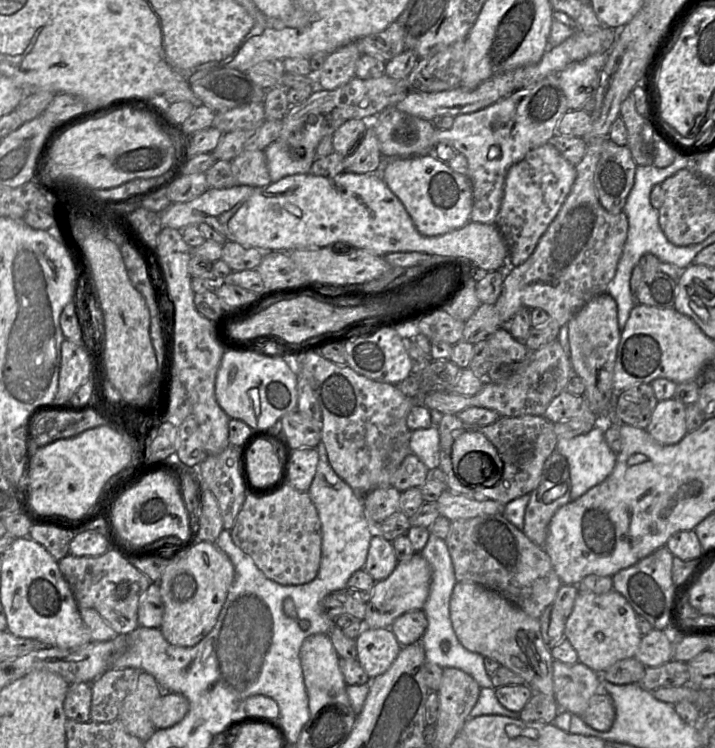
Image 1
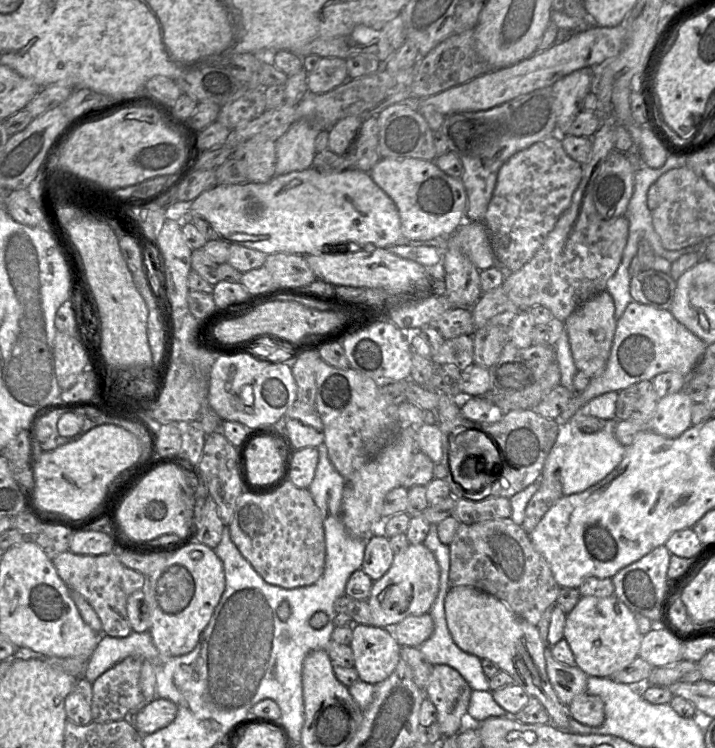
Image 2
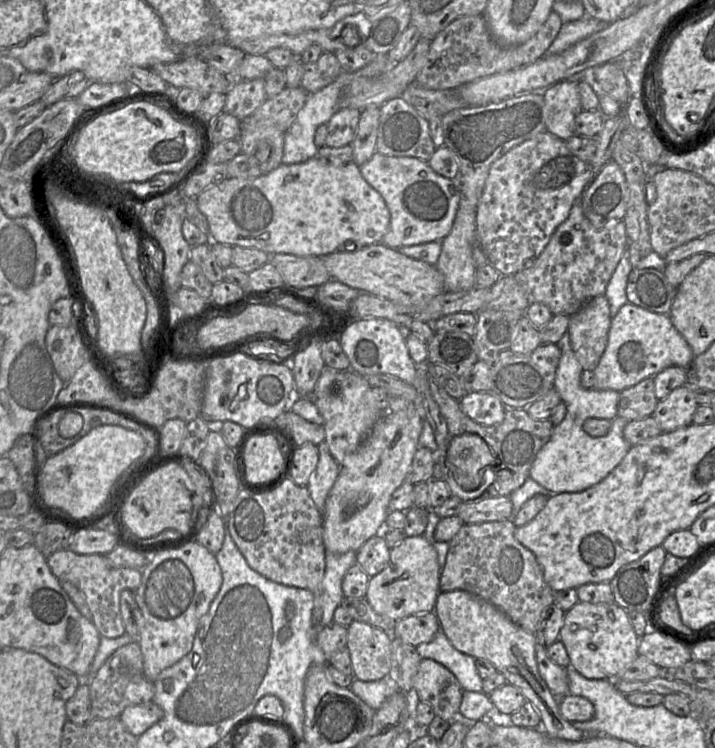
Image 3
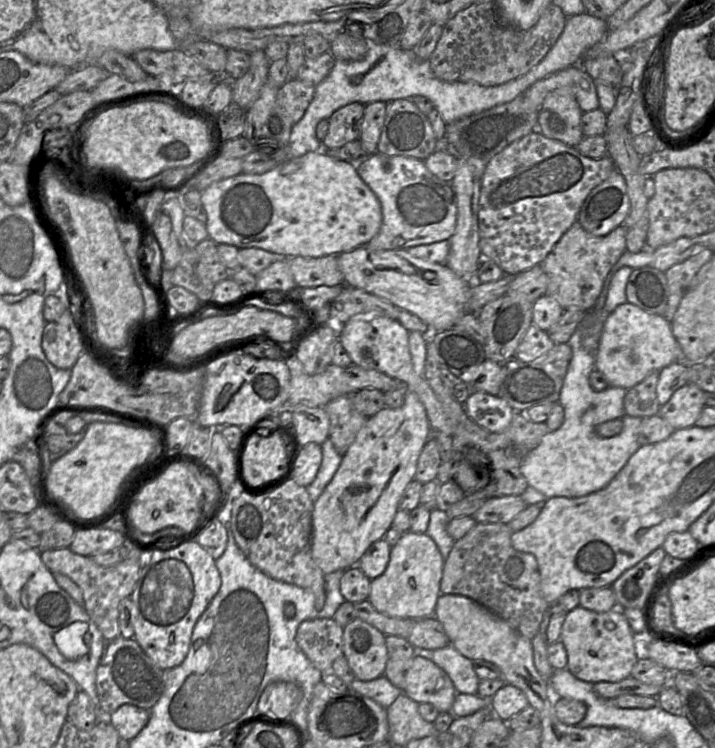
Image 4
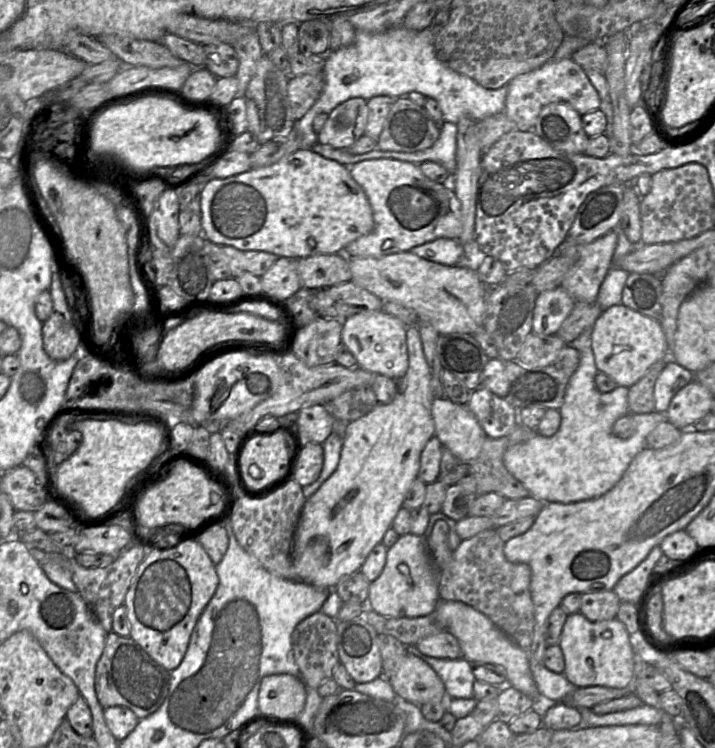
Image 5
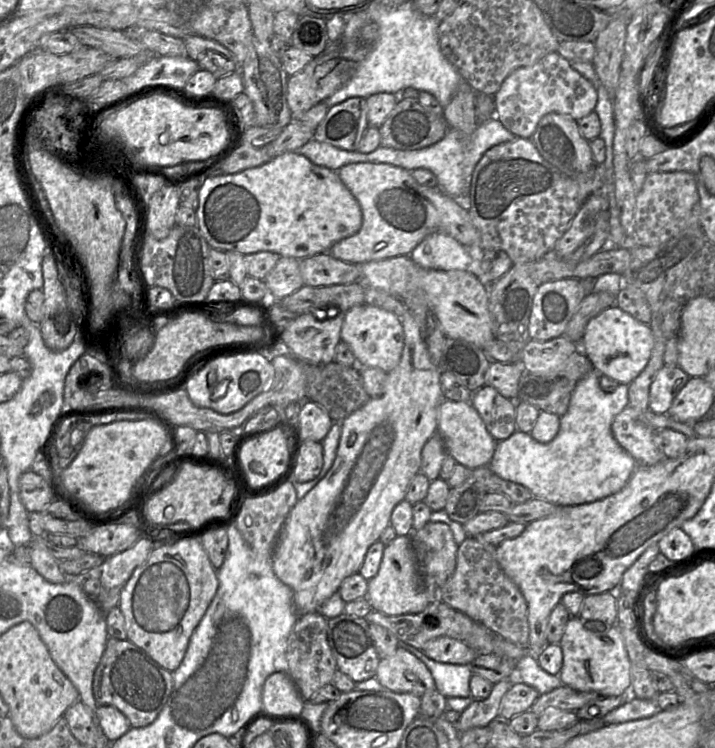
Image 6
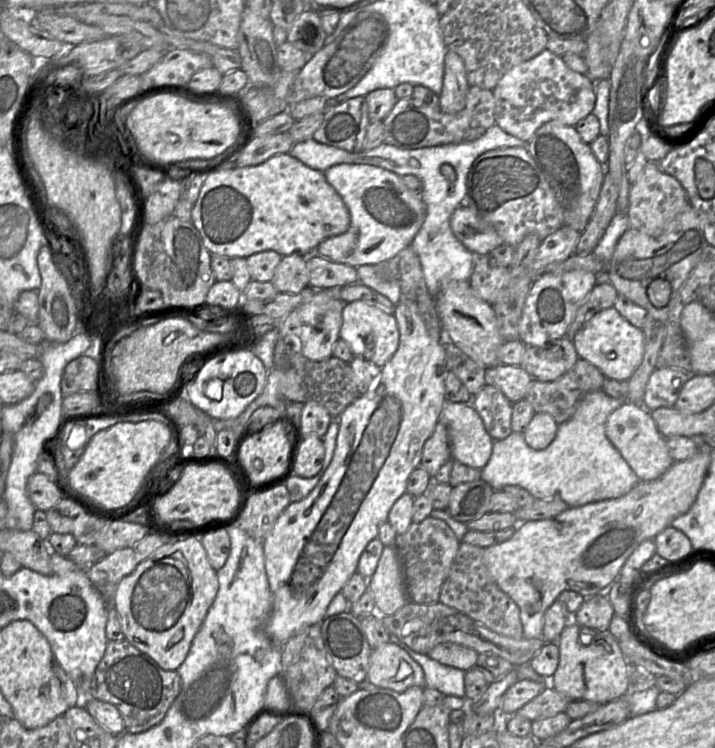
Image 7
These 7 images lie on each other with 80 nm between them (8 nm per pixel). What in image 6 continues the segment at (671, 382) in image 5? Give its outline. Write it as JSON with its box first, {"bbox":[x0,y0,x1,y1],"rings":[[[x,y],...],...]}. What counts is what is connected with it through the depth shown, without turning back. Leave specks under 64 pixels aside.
{"bbox":[649,365,690,413],"rings":[[[664,365],[656,374],[649,390],[649,410],[668,413],[672,401],[690,376],[678,365]]]}

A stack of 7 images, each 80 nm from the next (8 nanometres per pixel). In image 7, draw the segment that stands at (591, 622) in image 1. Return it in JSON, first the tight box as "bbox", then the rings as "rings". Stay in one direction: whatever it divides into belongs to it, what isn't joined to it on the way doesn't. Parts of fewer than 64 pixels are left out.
{"bbox":[549,621,629,704],"rings":[[[569,621],[558,640],[559,663],[549,679],[549,685],[570,700],[588,700],[598,704],[624,697],[629,692],[629,662],[619,646],[619,641],[609,631],[595,637],[581,632],[577,623]]]}

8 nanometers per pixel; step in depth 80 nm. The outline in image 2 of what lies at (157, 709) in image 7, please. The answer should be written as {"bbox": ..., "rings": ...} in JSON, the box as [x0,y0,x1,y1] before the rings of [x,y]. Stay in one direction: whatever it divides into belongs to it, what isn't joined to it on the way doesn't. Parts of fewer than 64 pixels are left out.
{"bbox":[92,656,146,723],"rings":[[[130,656],[118,662],[92,683],[92,717],[100,723],[129,719],[146,703],[140,688],[140,671],[143,660]]]}

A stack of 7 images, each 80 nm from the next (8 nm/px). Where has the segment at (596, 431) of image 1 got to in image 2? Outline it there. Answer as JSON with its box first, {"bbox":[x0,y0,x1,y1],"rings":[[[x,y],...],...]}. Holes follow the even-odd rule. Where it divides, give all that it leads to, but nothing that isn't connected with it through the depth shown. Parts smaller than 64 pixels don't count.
{"bbox":[543,392,626,495],"rings":[[[618,392],[597,396],[580,407],[565,423],[559,425],[556,441],[552,446],[543,469],[560,473],[563,495],[583,492],[604,479],[622,461],[626,447],[615,437],[618,419],[615,417]],[[580,416],[594,416],[605,421],[605,426],[596,433],[585,433],[578,427]]]}

